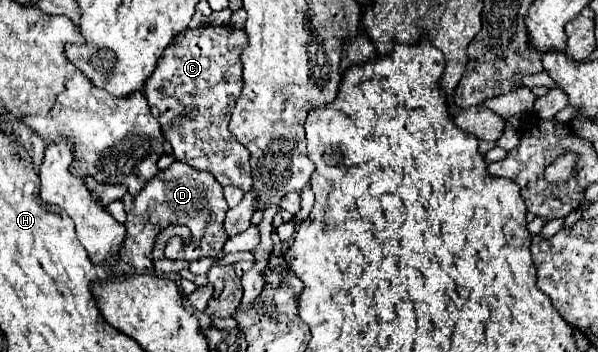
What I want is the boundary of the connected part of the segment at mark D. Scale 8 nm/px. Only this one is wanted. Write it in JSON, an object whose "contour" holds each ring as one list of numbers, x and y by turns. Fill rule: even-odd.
{"contour":[[175,162,167,170,159,172,155,176,155,180,151,180,145,186,145,190,141,190,141,194,137,194,137,198,127,194,123,198,123,202,125,202,129,220,125,222,127,234,125,234,123,246,119,250,119,256,121,256,123,262,131,264,139,272,151,272,151,254,153,254,155,238,169,224,185,224,185,226,189,226,191,234,193,234,193,244,201,242,201,236,205,234,207,226,217,228,217,230,213,230,213,236,209,238,213,242,203,242,203,246,199,246,201,248,199,256,215,258,221,252,221,248,225,246,227,238,229,238,225,228,223,228,225,212,229,210,229,206,227,206,227,202,223,198,223,188,207,172,199,172,199,170,195,170,195,168,187,166,187,164],[199,212,213,212,213,222,207,222,203,216,195,216]]}

